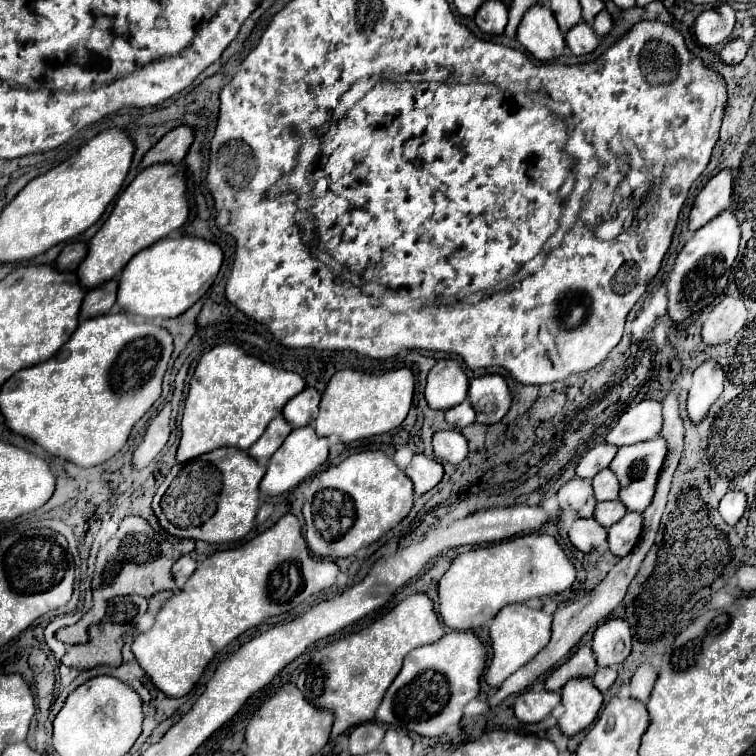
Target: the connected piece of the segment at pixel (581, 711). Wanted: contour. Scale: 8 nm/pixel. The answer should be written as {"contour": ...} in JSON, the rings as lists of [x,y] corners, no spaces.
{"contour":[[[574,678],[562,688],[562,704],[566,710],[558,726],[566,736],[574,736],[596,718],[602,706],[602,692],[592,684],[592,678]]]}

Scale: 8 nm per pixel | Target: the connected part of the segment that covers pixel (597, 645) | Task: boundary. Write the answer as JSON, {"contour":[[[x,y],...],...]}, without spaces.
{"contour":[[[608,618],[604,620],[592,636],[592,650],[596,654],[598,666],[616,666],[630,654],[632,632],[626,620]]]}

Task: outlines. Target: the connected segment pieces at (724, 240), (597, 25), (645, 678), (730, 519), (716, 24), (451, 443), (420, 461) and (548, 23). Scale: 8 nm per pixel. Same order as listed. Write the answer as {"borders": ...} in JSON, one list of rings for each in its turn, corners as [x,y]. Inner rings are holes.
{"borders":[[[[726,208],[724,212],[714,216],[714,220],[696,230],[694,236],[684,244],[668,280],[668,314],[674,322],[682,322],[690,314],[702,310],[724,290],[728,274],[738,254],[738,244],[740,222],[736,220],[732,208]]],[[[606,10],[598,12],[596,18],[594,18],[594,22],[592,22],[592,28],[596,30],[596,34],[606,36],[606,34],[610,32],[610,28],[612,28],[612,18],[610,18],[610,14],[608,14]]],[[[648,664],[638,666],[636,674],[630,680],[630,696],[634,696],[634,700],[638,700],[638,702],[646,702],[652,692],[652,686],[656,682],[656,676],[658,674],[652,666],[648,666]]],[[[728,492],[720,500],[718,511],[720,516],[726,520],[726,524],[734,526],[746,510],[746,494],[744,492]]],[[[720,4],[704,10],[694,24],[694,34],[702,46],[714,46],[724,42],[734,28],[734,10],[730,4]]],[[[458,430],[436,432],[432,438],[432,448],[438,460],[460,464],[468,456],[468,442]]],[[[416,454],[412,462],[406,466],[406,474],[414,482],[416,496],[422,496],[440,484],[444,476],[444,468],[440,462],[426,458],[424,454]]],[[[544,4],[528,8],[518,26],[516,38],[538,60],[550,60],[564,52],[564,34],[550,8]]]]}

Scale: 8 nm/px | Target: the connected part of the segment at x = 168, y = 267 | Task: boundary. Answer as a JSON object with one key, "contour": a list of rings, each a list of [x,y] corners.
{"contour":[[[194,236],[162,238],[150,248],[138,252],[122,270],[118,280],[118,306],[124,312],[144,318],[176,318],[198,302],[214,284],[222,266],[218,244]]]}

